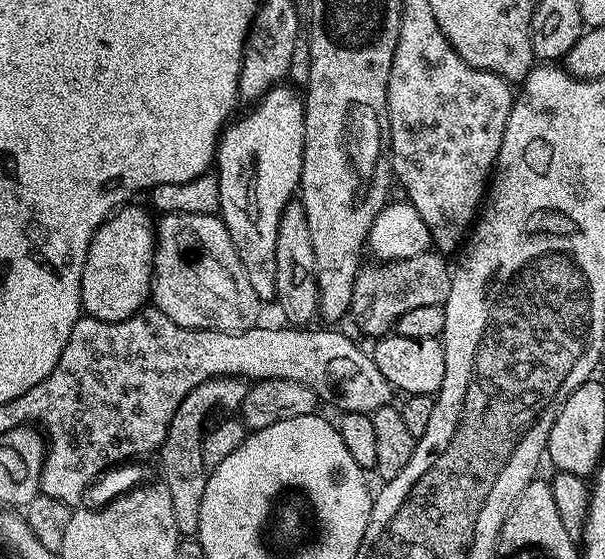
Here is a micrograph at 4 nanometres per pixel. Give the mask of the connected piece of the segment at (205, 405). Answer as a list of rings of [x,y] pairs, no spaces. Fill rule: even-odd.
[[[218,376],[201,382],[201,386],[193,386],[193,390],[189,390],[189,394],[181,398],[181,406],[177,406],[173,422],[169,422],[163,445],[157,450],[158,479],[169,490],[169,499],[173,501],[173,518],[177,518],[180,537],[194,537],[201,522],[201,498],[205,498],[205,486],[209,475],[205,458],[201,458],[201,442],[212,419],[210,416],[218,408],[238,409],[243,403],[248,387],[248,381],[238,376]]]

